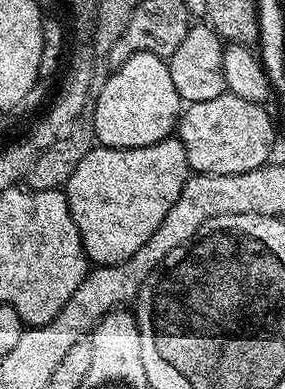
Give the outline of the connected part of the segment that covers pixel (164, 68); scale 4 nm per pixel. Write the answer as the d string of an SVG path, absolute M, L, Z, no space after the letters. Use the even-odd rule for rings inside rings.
M140 51L112 74L102 87L100 84L91 107L96 142L102 147L146 147L170 138L179 122L183 100L175 93L168 62L153 51Z

